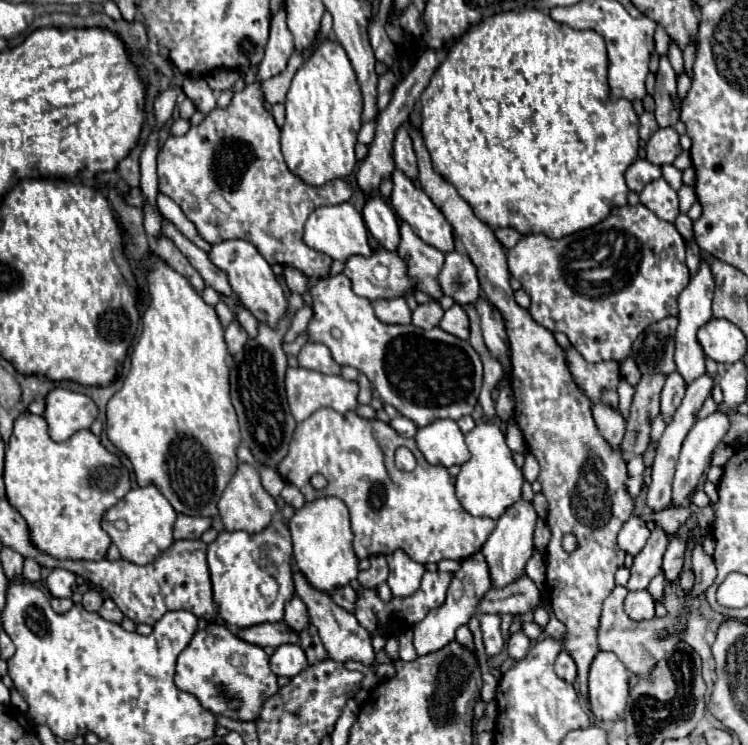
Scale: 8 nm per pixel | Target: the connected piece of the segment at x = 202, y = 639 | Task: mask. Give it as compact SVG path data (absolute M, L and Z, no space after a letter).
M210 622L194 634L188 648L178 656L174 682L180 690L194 694L212 714L242 722L256 720L264 700L278 692L276 674L268 666L268 654L260 646L240 640L220 622Z

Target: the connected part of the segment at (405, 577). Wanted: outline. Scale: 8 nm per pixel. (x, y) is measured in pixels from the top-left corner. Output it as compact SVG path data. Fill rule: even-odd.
M396 550L394 554L390 554L386 558L388 558L388 566L390 566L386 584L390 586L392 594L396 598L412 596L420 588L420 580L424 574L422 564L410 560L402 550Z

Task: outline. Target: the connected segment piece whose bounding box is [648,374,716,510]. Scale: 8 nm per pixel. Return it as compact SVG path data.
M704 374L704 376L700 376L700 378L696 378L694 382L688 384L682 404L678 406L676 414L672 416L672 422L668 422L664 434L658 440L658 450L656 450L656 458L654 458L654 464L652 464L652 484L648 486L648 506L652 510L664 510L670 504L670 500L672 500L672 478L674 478L674 468L676 468L676 462L678 462L678 454L680 454L682 442L684 442L686 434L690 432L690 428L694 426L696 416L698 416L698 412L702 408L702 402L712 392L714 382L716 380L712 380L710 376Z

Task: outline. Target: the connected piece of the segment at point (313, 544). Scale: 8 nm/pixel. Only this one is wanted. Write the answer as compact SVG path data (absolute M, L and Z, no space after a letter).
M334 496L318 498L296 510L290 520L290 532L294 542L294 566L304 574L306 582L320 592L330 594L336 588L348 586L358 576L358 558L352 548L354 534L350 530L348 508Z

